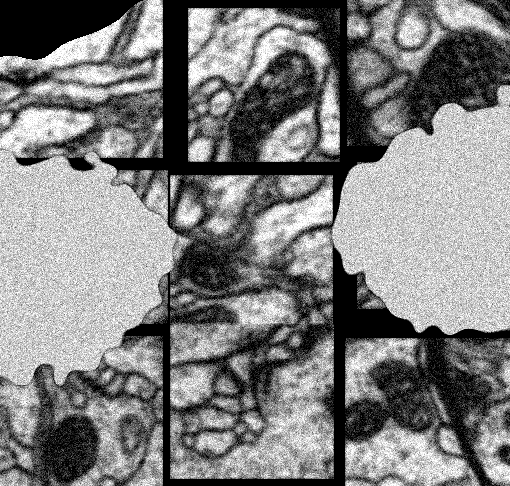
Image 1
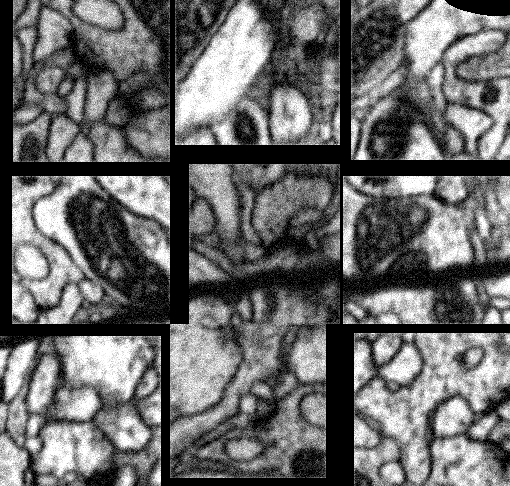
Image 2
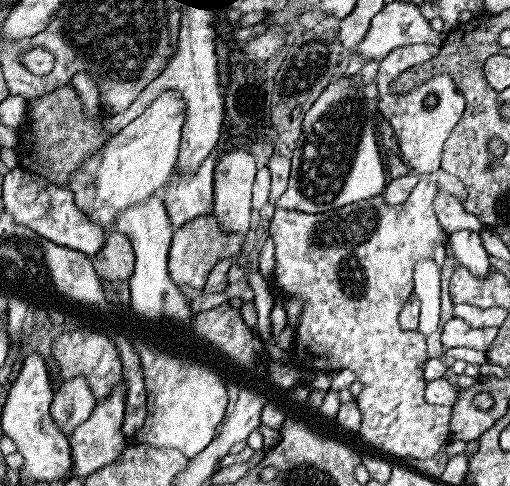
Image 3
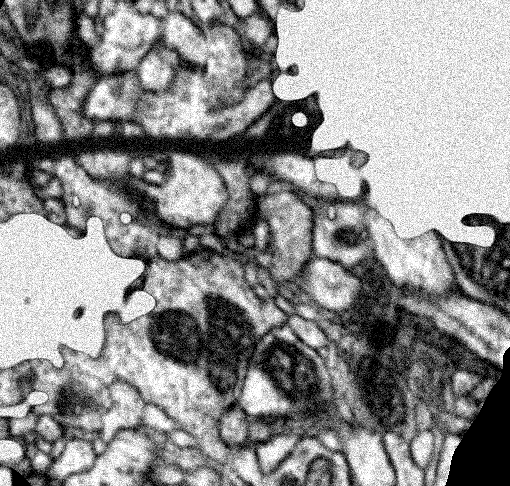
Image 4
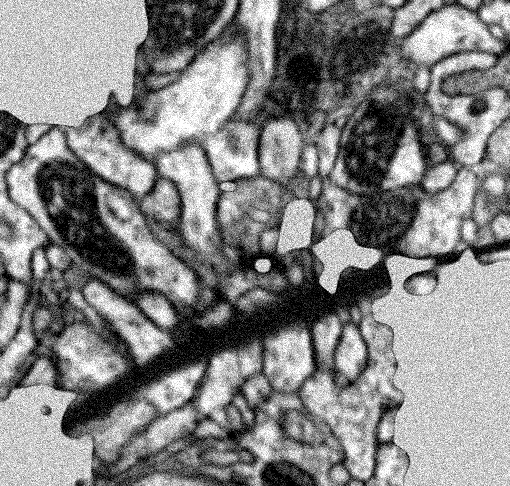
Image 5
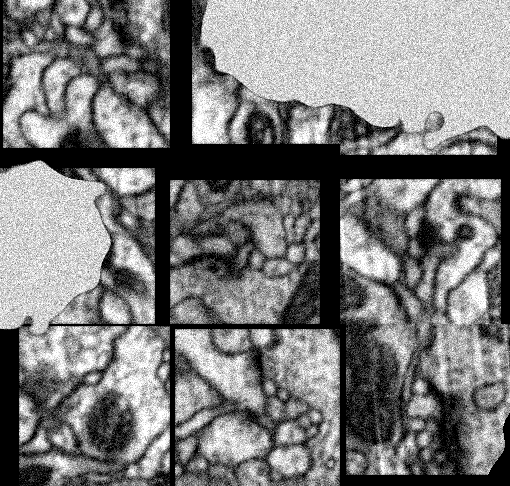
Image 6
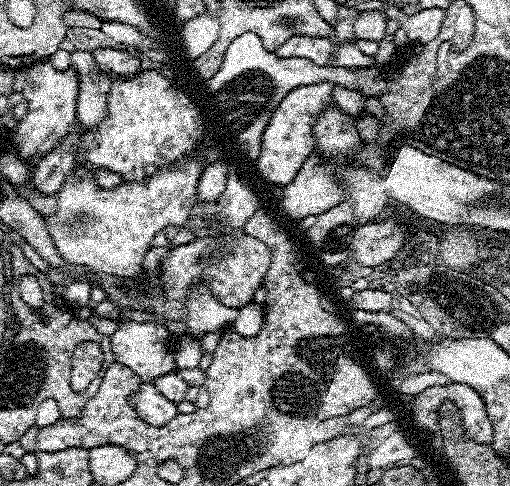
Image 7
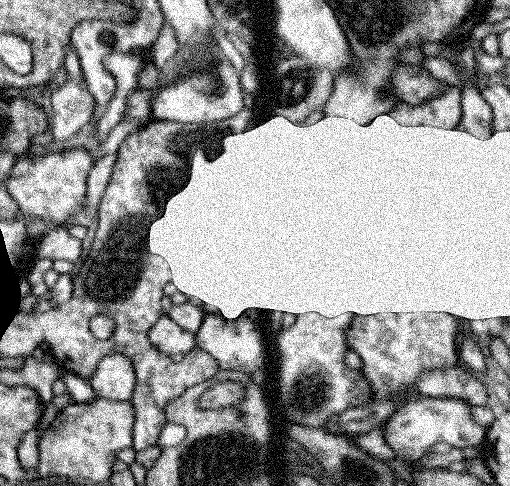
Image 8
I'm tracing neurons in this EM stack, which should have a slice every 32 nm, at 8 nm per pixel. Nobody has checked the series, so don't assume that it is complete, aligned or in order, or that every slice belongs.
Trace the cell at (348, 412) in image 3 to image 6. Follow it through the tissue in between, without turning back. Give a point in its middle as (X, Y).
(291, 462)

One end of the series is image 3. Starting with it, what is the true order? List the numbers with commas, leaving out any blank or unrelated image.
3, 1, 5, 4, 2, 7, 8, 6

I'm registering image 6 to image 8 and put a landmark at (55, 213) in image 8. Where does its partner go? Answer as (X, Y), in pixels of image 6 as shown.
(447, 380)

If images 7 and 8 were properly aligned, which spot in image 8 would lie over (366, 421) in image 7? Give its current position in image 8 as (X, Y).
(100, 144)

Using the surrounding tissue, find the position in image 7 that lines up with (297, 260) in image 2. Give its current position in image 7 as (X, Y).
(290, 264)

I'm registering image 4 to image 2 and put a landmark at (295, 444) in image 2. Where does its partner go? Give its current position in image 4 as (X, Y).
(0, 198)

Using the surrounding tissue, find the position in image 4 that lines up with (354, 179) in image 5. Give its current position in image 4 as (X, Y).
(271, 342)

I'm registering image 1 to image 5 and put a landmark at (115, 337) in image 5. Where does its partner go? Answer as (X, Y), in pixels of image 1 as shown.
(145, 184)

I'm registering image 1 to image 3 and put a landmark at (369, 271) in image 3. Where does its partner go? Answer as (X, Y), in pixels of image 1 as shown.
(375, 434)

